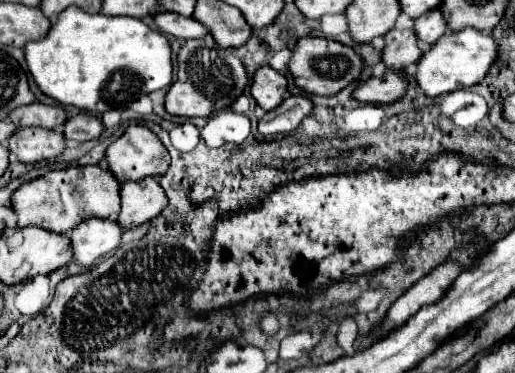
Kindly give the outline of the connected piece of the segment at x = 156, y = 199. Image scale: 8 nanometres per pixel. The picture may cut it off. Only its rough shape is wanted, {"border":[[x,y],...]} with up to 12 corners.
{"border":[[152,177],[122,183],[122,229],[148,223],[168,203]]}

